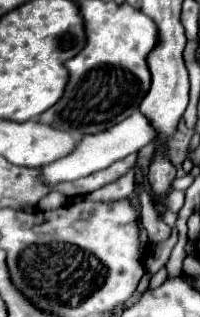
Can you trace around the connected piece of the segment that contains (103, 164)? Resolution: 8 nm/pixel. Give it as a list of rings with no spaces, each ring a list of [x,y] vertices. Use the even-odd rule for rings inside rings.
[[[136,111],[128,119],[124,119],[122,123],[118,123],[118,125],[114,125],[114,127],[102,131],[102,133],[82,137],[82,141],[78,143],[78,147],[70,155],[66,155],[66,157],[62,157],[62,159],[58,159],[58,161],[44,167],[44,179],[54,185],[54,183],[74,181],[74,179],[86,177],[86,175],[90,175],[94,171],[106,169],[108,165],[112,165],[114,161],[118,161],[118,159],[122,159],[122,157],[126,157],[130,153],[140,151],[144,145],[152,143],[154,137],[156,137],[154,127],[148,123],[148,119],[140,111]]]

